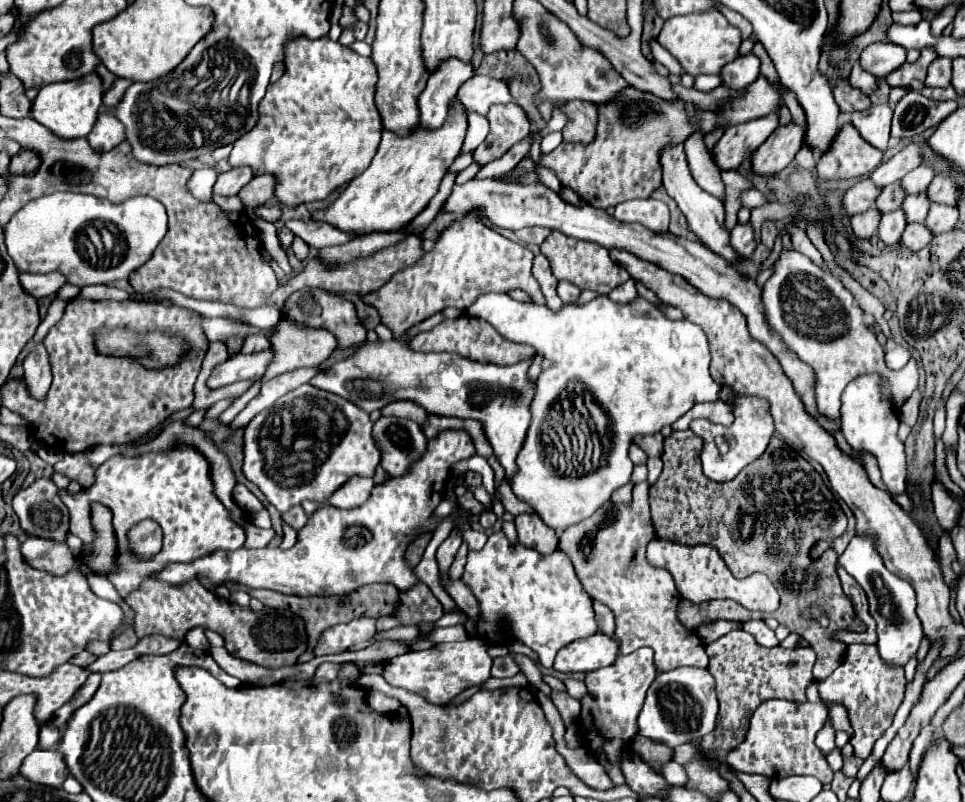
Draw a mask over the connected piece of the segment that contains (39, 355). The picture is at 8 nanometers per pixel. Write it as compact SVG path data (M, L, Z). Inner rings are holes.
M40 344L38 350L24 360L24 384L28 384L28 392L32 394L32 398L44 400L50 390L50 382L52 374L50 374L48 354L44 344Z

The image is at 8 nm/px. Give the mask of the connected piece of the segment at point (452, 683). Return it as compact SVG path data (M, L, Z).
M476 636L464 642L440 643L430 649L408 651L398 658L388 660L382 676L394 686L420 692L420 696L428 696L428 700L432 700L434 704L448 704L466 688L482 684L486 682L486 678L490 678L492 658L488 656L486 648L488 642Z

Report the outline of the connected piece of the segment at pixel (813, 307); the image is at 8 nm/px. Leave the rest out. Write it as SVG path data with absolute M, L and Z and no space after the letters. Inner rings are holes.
M784 250L774 276L764 284L764 308L768 324L784 342L816 372L816 400L826 416L840 418L840 394L848 382L862 374L880 372L884 376L884 396L902 406L918 387L915 358L902 370L890 370L884 364L884 350L876 336L864 326L864 312L854 306L854 296L832 274L820 270L810 258L796 250Z

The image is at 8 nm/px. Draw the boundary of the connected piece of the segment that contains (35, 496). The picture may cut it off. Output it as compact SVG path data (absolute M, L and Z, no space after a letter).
M40 478L20 490L12 500L12 508L20 518L20 528L28 536L66 542L70 516L52 480Z

